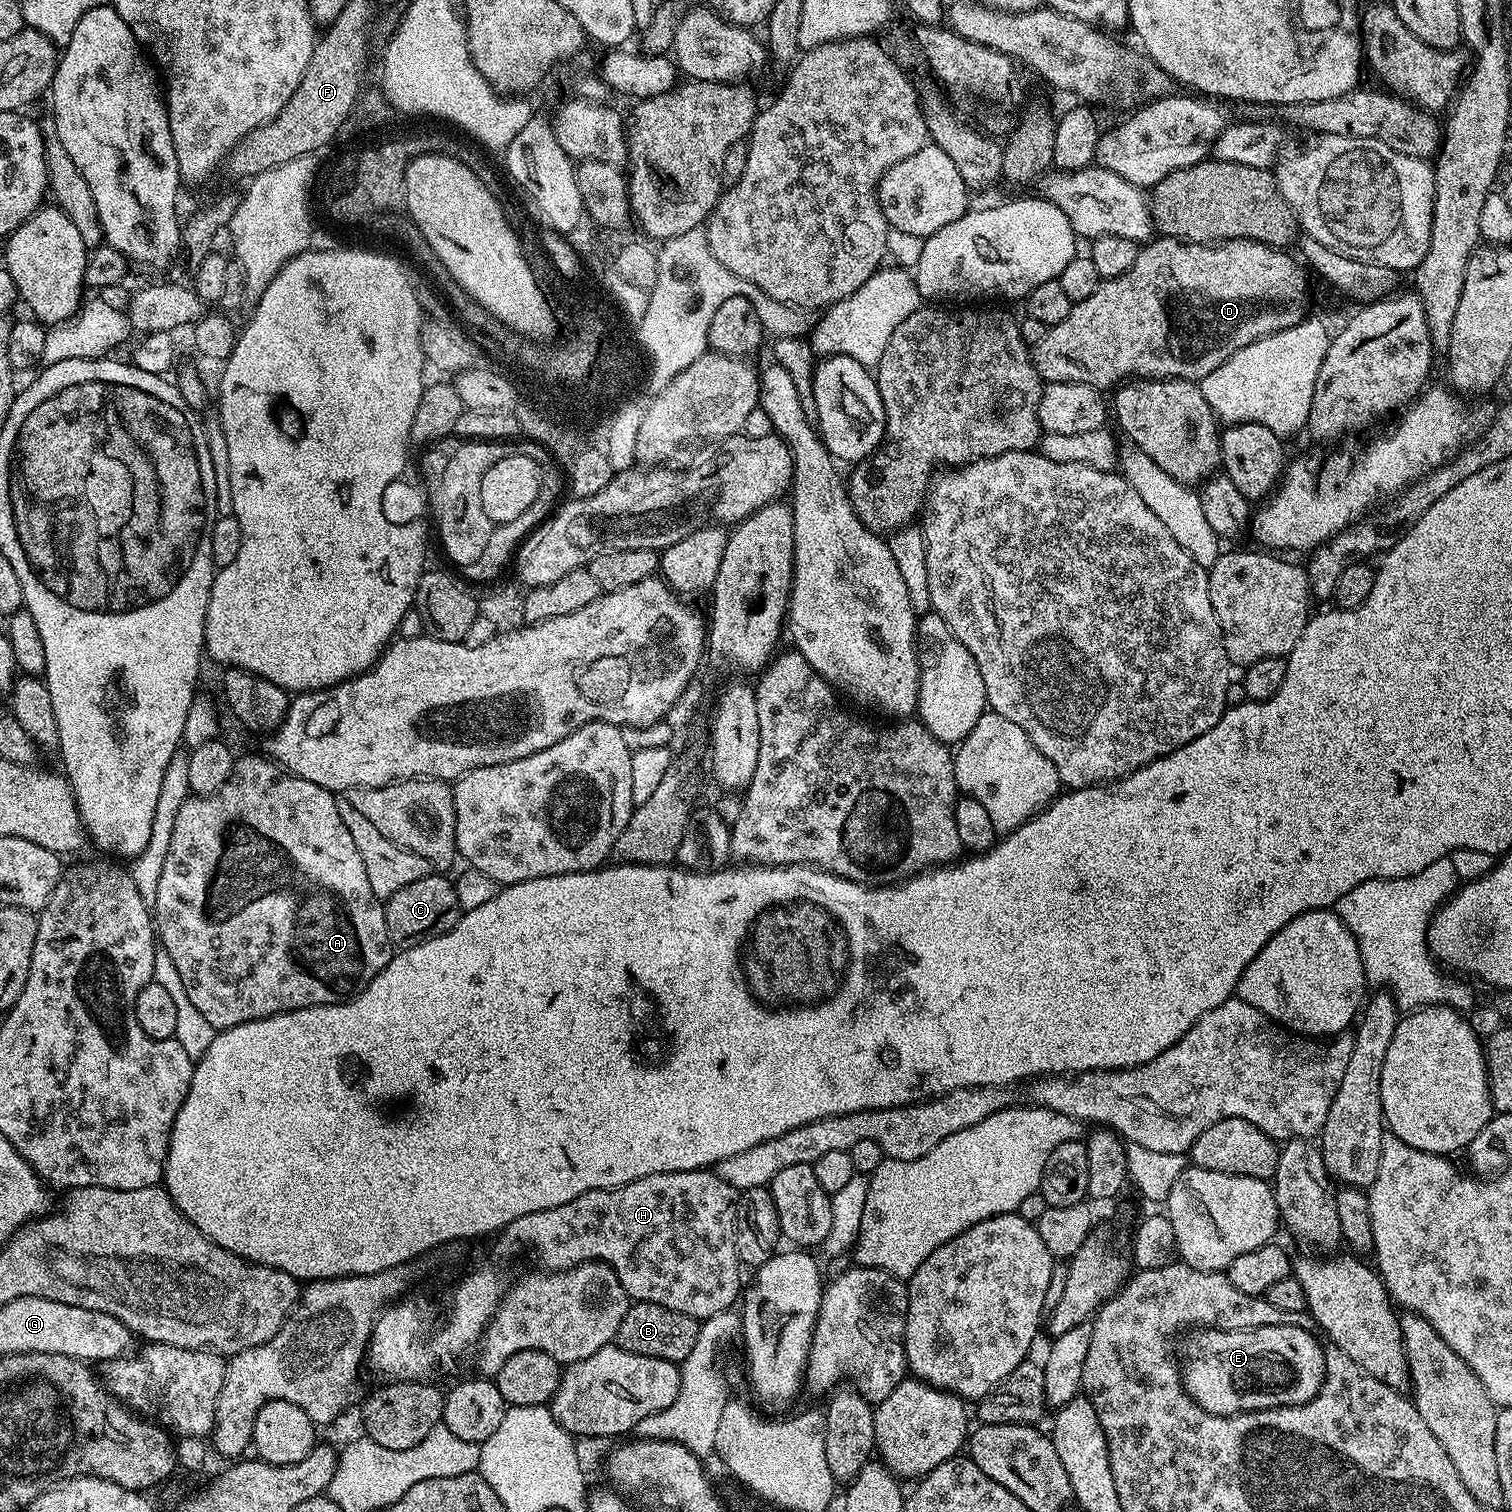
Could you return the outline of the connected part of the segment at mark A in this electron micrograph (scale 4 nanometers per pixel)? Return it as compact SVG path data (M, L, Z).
M267 755L244 756L235 761L232 765L232 773L228 781L220 787L217 792L211 792L209 796L189 795L186 802L182 802L182 810L178 810L178 818L174 818L174 834L170 834L170 850L166 850L166 863L162 865L162 878L158 878L158 894L154 905L154 927L158 937L159 947L166 954L170 954L174 967L178 969L178 974L182 974L182 986L186 986L186 998L190 998L190 1003L202 1013L202 1018L210 1022L217 1030L233 1028L246 1022L261 1020L267 1016L276 1016L280 1012L293 1012L299 1008L313 1008L323 1004L338 1004L341 1000L347 1000L356 995L361 988L371 982L376 975L392 961L394 955L394 945L386 930L386 918L384 917L384 904L370 890L370 878L366 878L366 866L362 862L362 854L358 854L358 846L354 846L354 838L350 838L350 830L346 822L342 822L342 814L338 814L336 796L328 788L318 786L314 782L306 782L306 778L298 778L293 772L288 772L281 768L275 760Z

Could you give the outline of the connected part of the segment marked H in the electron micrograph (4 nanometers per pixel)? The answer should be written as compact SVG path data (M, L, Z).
M697 1170L695 1172L663 1172L662 1174L650 1174L646 1178L638 1178L629 1184L623 1184L621 1188L599 1188L590 1190L574 1202L566 1202L562 1206L554 1206L550 1210L538 1210L534 1214L526 1214L514 1222L510 1222L507 1228L503 1229L502 1237L512 1248L529 1248L538 1259L541 1260L543 1267L548 1270L563 1270L573 1268L576 1264L584 1264L587 1260L601 1260L603 1264L608 1264L614 1270L618 1282L622 1282L622 1290L633 1301L645 1300L658 1306L666 1306L670 1310L678 1310L682 1314L690 1314L697 1320L703 1322L719 1312L729 1311L732 1304L737 1303L738 1297L742 1292L740 1284L740 1271L742 1265L738 1258L736 1249L736 1198L738 1190L730 1186L714 1170Z

